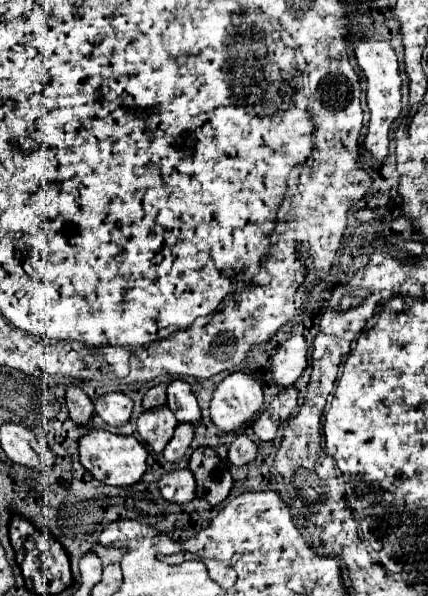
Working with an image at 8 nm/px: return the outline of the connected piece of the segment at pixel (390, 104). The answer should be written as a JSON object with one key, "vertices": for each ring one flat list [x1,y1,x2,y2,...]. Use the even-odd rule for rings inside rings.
{"vertices":[[360,38,356,42,356,60,358,60,358,66,366,74,366,100,368,100,368,108,370,108,370,126,368,126,368,138,364,140,364,148,374,158,384,160,388,156,388,144,390,144,388,130,390,130,392,122,400,116,400,110,402,110,402,104,400,104,402,80,400,80,400,72,398,72,396,54,394,54,392,46,388,44,388,40]]}

